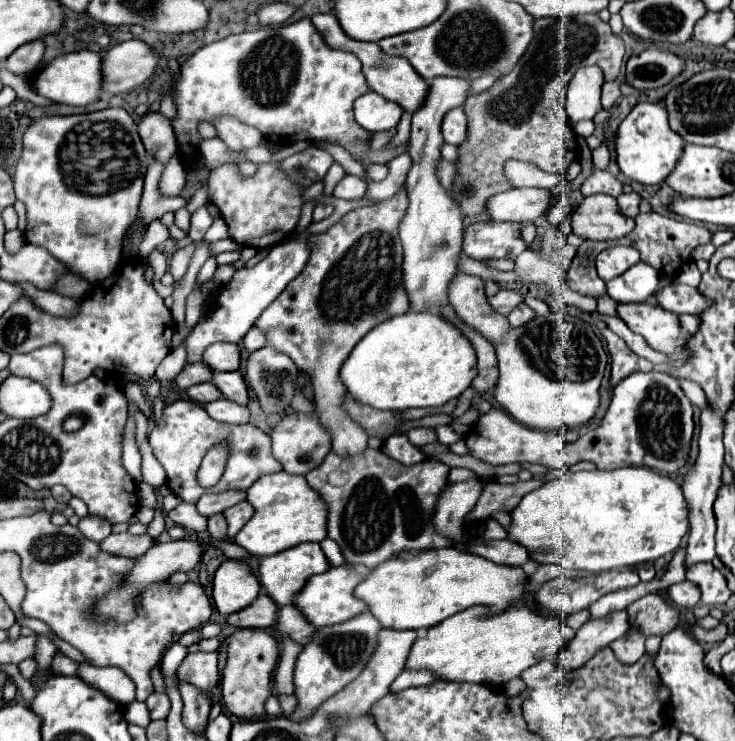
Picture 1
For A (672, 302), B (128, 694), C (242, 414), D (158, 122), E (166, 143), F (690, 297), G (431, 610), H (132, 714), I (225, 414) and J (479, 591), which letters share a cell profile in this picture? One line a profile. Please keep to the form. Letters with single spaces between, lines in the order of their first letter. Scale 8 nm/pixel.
A F
B
C I
D E
G J
H

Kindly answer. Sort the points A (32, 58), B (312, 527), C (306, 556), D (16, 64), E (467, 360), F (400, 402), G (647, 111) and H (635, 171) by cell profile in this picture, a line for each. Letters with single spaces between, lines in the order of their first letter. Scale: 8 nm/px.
A D
B
C
E F
G H

